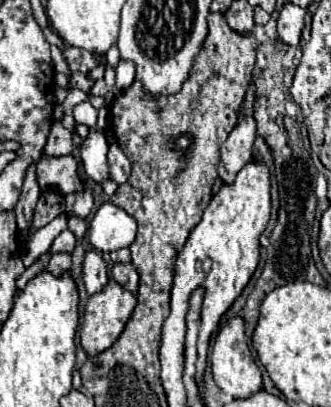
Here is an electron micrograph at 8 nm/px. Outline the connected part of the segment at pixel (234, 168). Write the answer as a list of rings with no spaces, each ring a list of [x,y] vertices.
[[[248,117],[248,121],[238,121],[234,131],[228,135],[224,145],[220,147],[220,163],[218,163],[218,177],[224,185],[234,183],[238,171],[250,163],[252,147],[256,139],[256,121]]]

